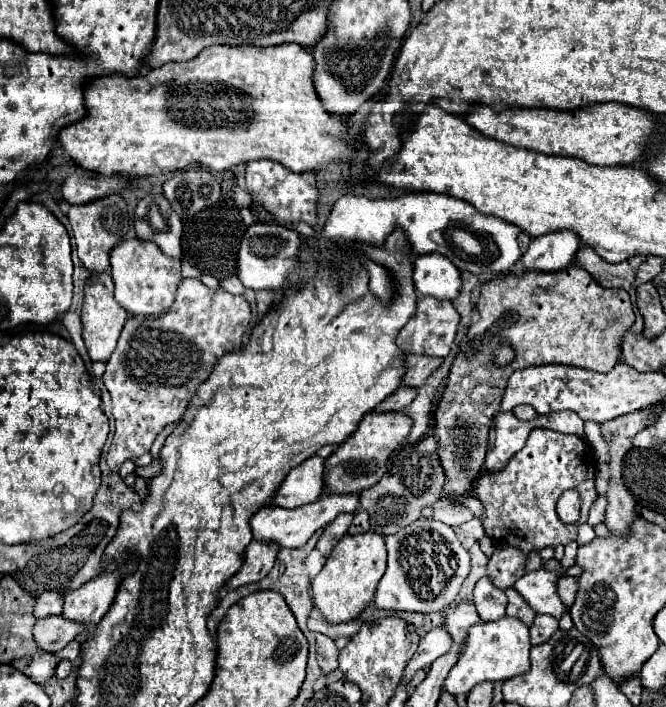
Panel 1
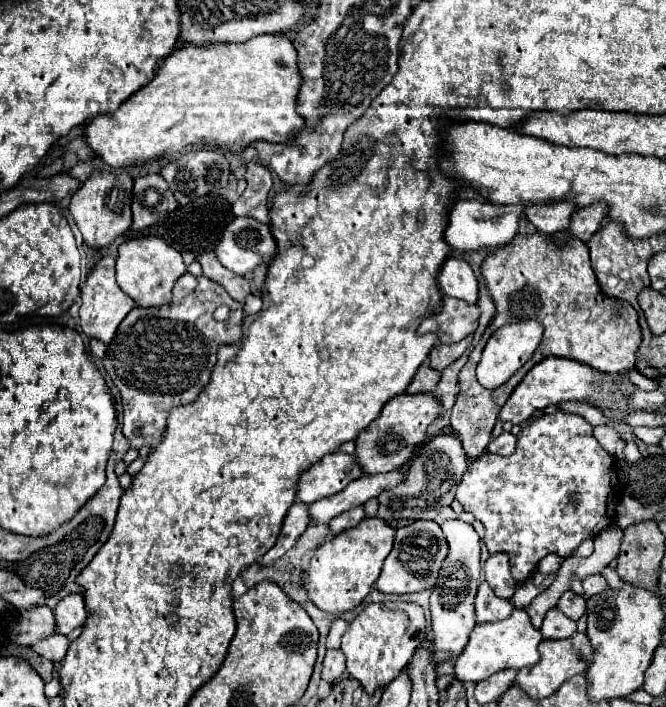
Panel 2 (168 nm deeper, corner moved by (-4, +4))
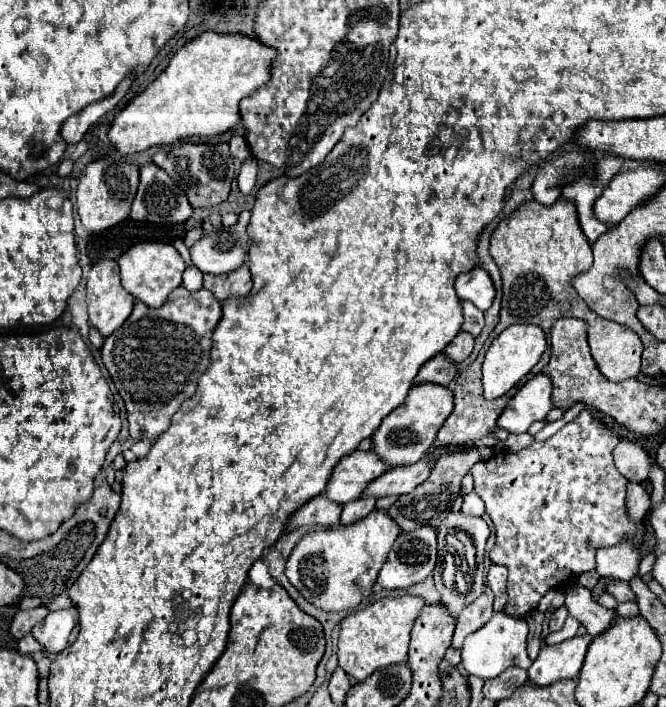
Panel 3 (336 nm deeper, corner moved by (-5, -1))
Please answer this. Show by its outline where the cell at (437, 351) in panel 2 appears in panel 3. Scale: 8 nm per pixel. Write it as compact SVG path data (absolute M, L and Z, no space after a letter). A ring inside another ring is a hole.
M460 331L444 349L444 355L448 355L450 359L454 359L454 363L462 363L464 359L468 359L468 355L474 349L474 337L466 331Z

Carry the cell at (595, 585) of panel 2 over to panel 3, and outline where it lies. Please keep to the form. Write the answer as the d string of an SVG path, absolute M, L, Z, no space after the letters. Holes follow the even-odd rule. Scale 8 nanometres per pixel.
M616 581L616 583L610 583L610 585L606 587L606 591L608 591L610 595L614 595L620 603L622 603L622 601L636 601L636 595L634 595L632 587L630 587L626 581Z

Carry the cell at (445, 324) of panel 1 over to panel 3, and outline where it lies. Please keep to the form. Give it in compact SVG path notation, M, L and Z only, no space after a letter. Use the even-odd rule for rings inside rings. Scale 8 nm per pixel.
M470 301L462 303L462 313L464 313L462 331L470 331L474 337L478 337L484 327L484 313L478 307L474 307Z

